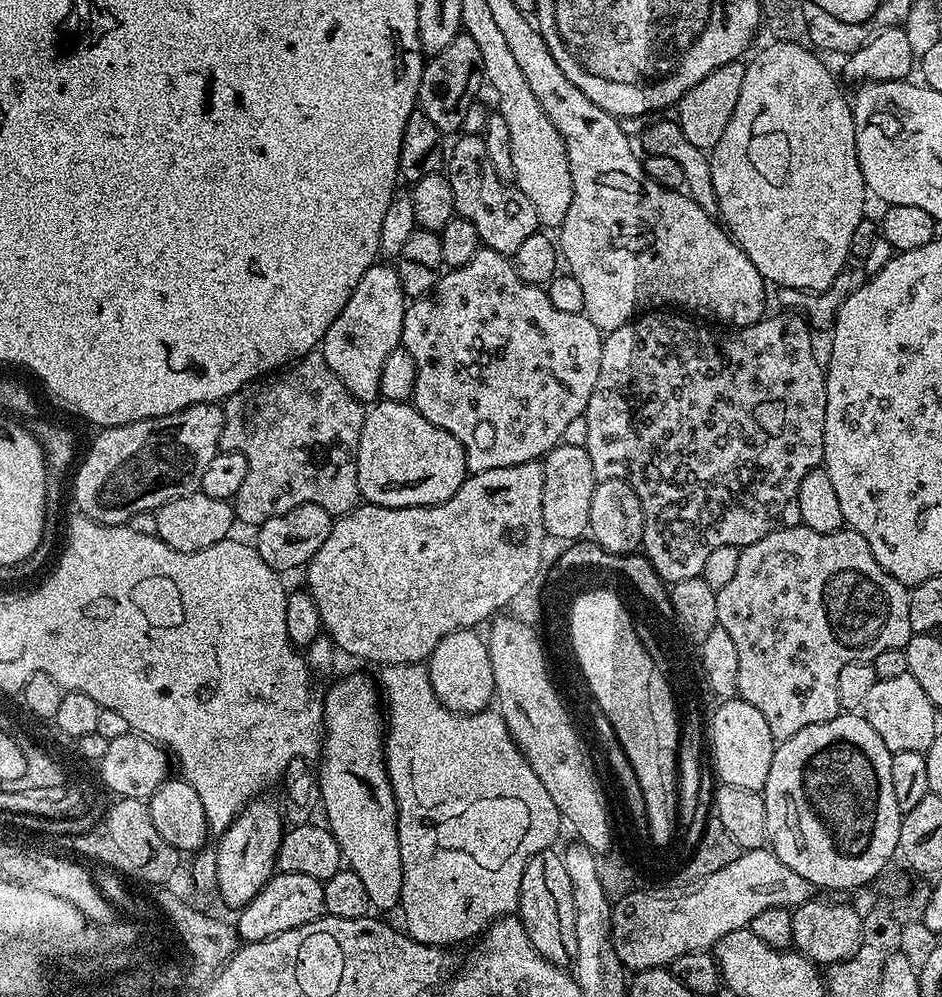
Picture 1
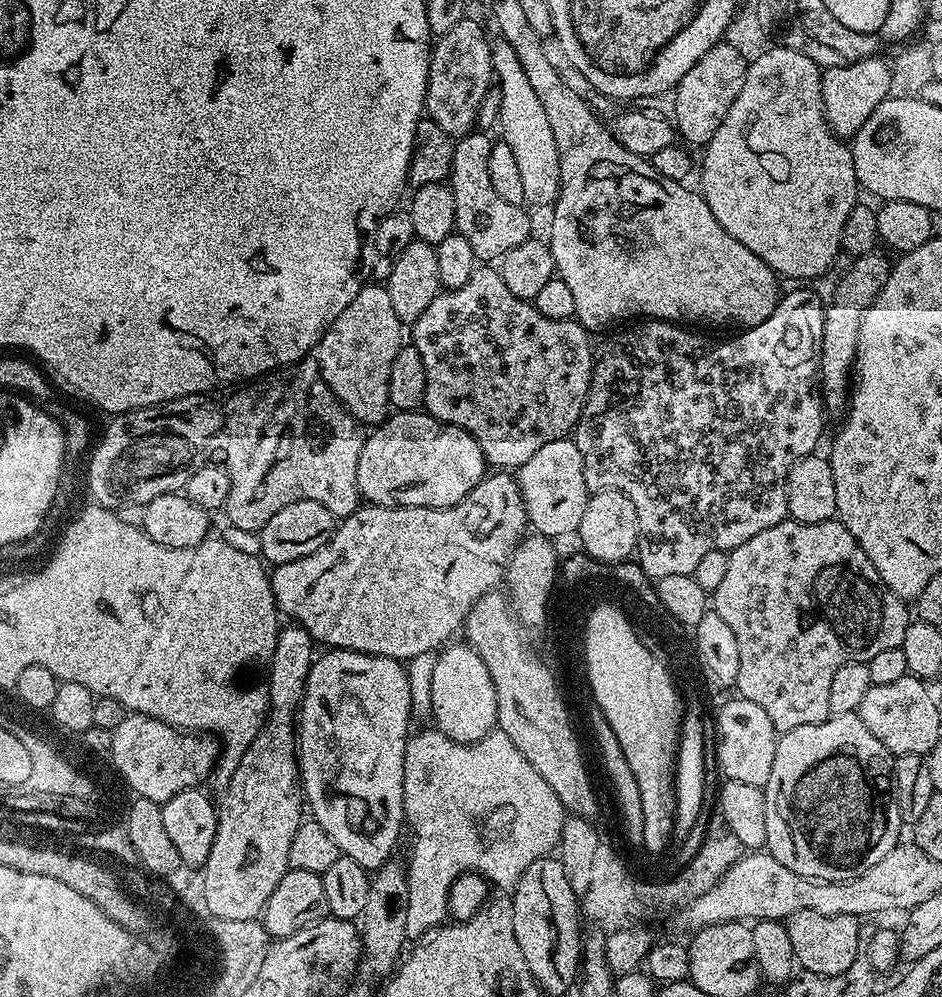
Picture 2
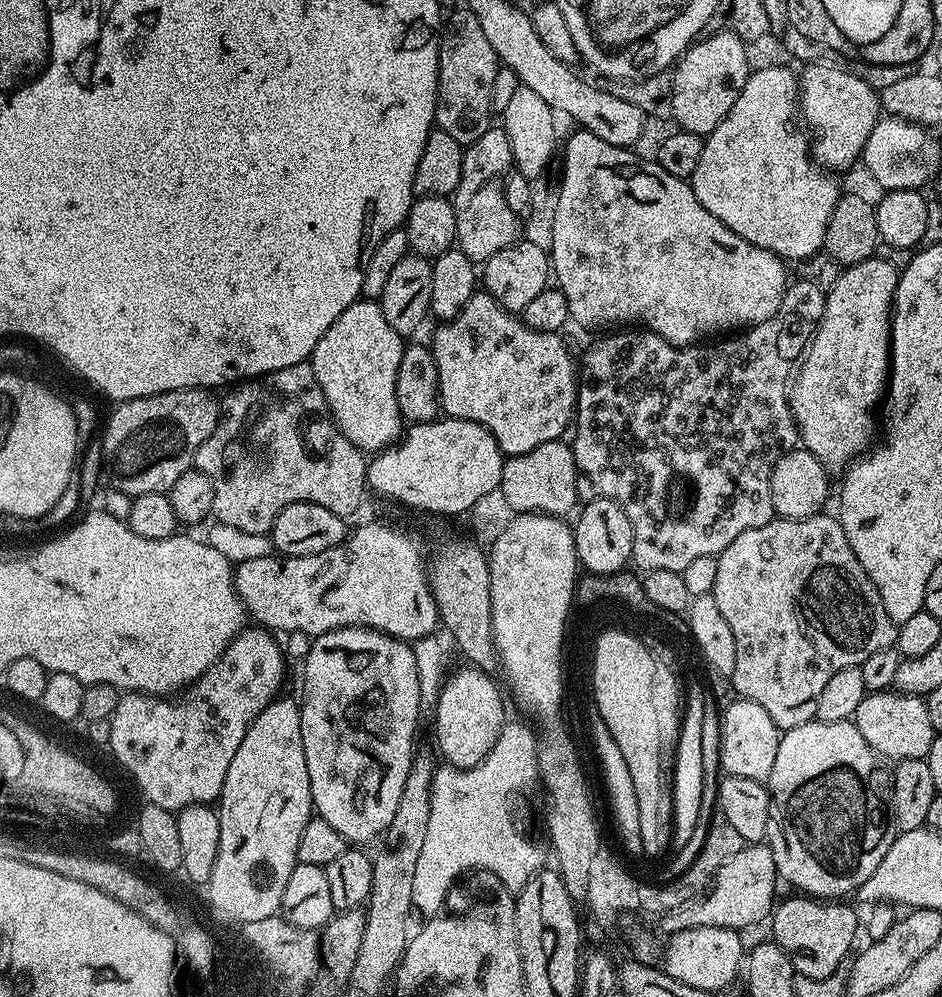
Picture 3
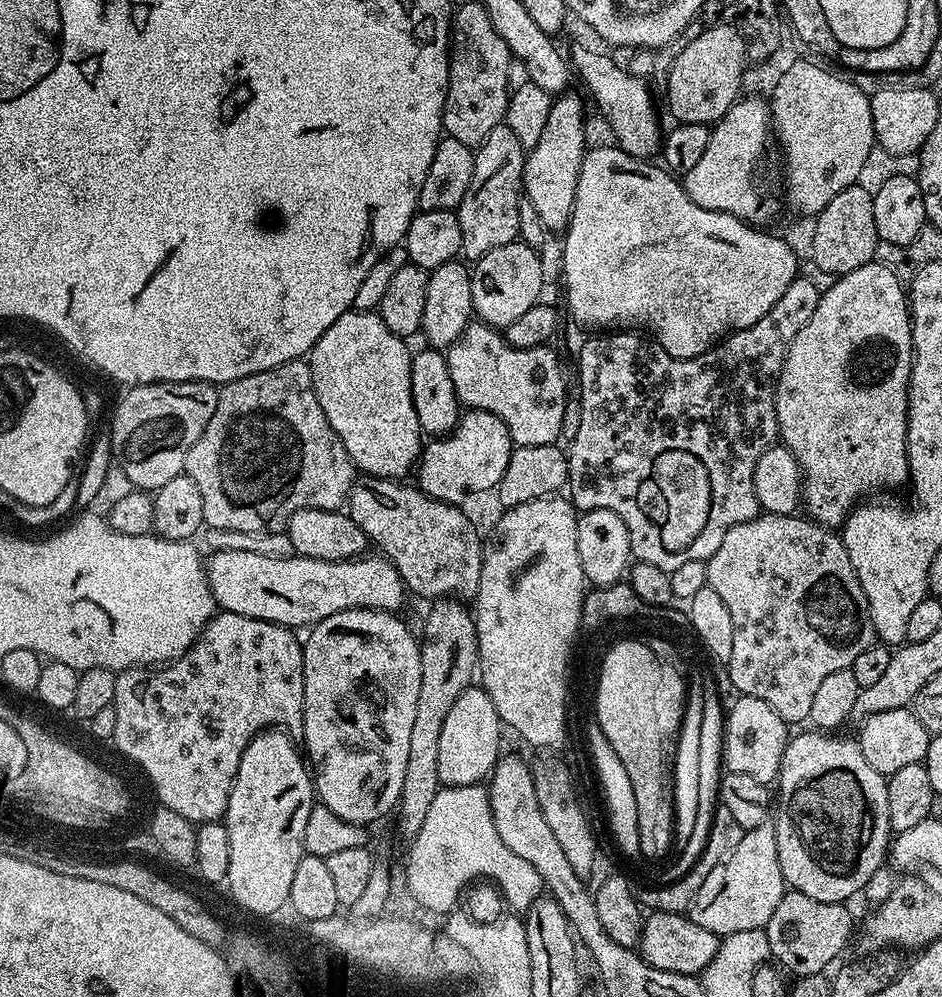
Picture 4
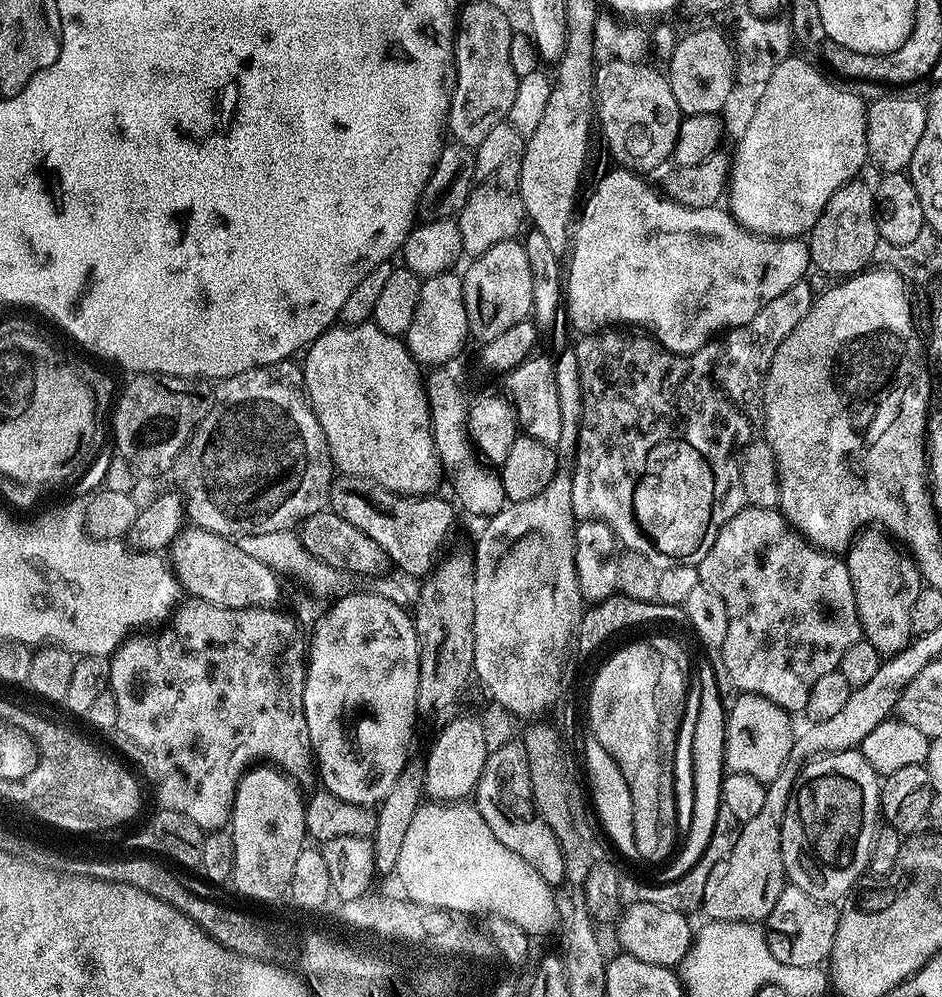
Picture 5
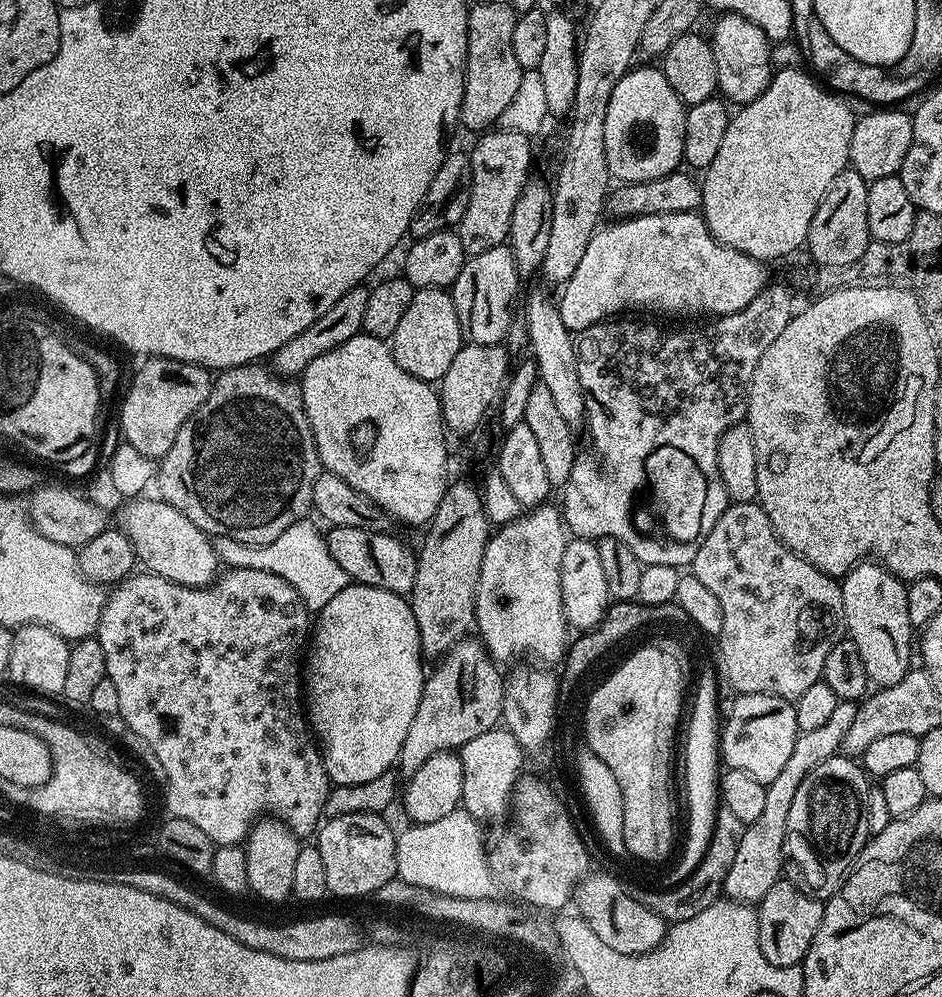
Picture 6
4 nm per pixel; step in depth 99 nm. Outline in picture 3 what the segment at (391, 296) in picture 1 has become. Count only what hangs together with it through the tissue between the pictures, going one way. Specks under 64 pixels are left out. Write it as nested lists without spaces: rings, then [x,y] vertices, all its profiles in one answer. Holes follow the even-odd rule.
[[[361,298],[338,314],[312,351],[310,363],[314,378],[318,378],[318,386],[322,386],[336,427],[365,454],[383,452],[402,435],[396,375],[405,347],[405,337],[399,336],[394,326],[386,322],[379,303],[372,298]]]

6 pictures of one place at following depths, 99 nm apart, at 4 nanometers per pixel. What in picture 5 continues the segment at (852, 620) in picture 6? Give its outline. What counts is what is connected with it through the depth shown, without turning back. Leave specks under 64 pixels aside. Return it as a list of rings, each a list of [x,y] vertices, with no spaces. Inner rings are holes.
[[[880,530],[861,531],[847,549],[846,563],[863,639],[868,640],[881,657],[897,656],[913,639],[910,606],[914,598],[918,598],[922,587],[920,572],[909,557]]]

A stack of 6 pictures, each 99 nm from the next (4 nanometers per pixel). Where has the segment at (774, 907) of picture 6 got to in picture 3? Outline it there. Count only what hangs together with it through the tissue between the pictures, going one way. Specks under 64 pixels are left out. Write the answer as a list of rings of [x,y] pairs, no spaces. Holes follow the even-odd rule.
[[[807,894],[794,895],[796,896],[790,900],[781,899],[775,905],[770,917],[771,939],[775,940],[778,946],[782,946],[782,950],[786,950],[797,974],[812,979],[830,978],[831,975],[841,971],[842,964],[840,963],[844,959],[845,963],[853,951],[852,943],[856,940],[856,912],[850,905],[844,904],[848,902],[825,902],[823,899],[813,898]]]

